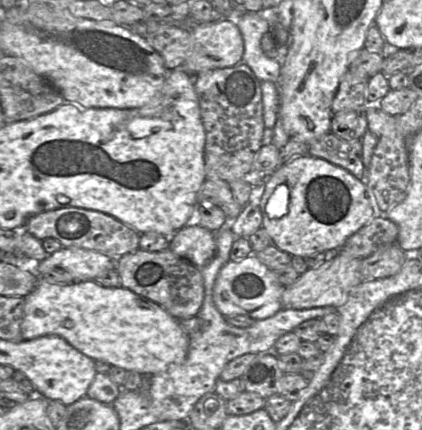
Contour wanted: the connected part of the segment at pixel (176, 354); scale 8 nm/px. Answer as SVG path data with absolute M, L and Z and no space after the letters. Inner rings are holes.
M47 255L37 264L35 289L25 297L23 340L57 335L95 361L141 374L158 374L185 360L189 337L179 322L156 303L122 286L103 287L96 280L52 284L44 278L51 271Z

